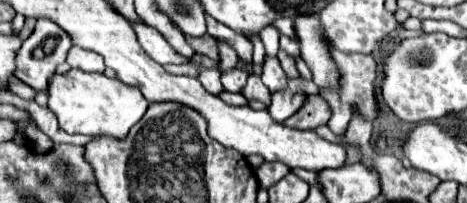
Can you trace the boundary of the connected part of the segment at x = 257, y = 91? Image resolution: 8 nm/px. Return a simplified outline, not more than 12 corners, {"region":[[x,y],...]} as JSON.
{"region":[[250,76],[242,90],[248,100],[260,100],[268,106],[270,90],[260,76]]}

